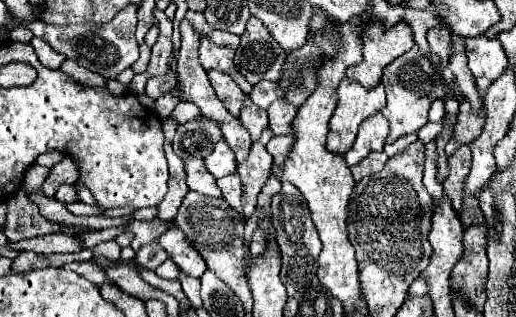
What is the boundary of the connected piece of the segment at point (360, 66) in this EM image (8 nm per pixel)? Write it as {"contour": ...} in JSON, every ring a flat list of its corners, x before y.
{"contour":[[379,22,369,24,361,32,363,44,363,60,350,66,346,76,351,81,363,84,365,88,375,88,381,80,383,68,393,62,397,56,405,54,413,48,413,32,405,22,395,24,387,32]]}

